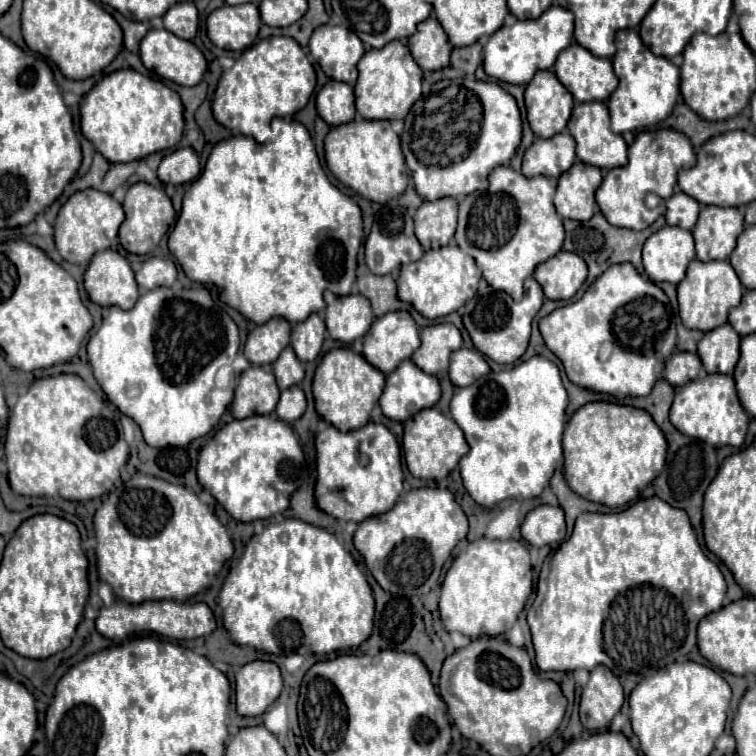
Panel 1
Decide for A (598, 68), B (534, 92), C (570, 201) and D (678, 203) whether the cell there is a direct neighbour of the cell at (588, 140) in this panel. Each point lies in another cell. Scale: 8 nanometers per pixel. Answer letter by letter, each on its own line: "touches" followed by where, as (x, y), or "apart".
A: touches (590, 101)
B: touches (569, 116)
C: touches (590, 164)
D: apart

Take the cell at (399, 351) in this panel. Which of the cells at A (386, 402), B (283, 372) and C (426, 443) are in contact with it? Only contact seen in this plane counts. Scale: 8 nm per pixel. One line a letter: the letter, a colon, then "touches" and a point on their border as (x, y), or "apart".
A: touches (398, 365)
B: apart
C: apart

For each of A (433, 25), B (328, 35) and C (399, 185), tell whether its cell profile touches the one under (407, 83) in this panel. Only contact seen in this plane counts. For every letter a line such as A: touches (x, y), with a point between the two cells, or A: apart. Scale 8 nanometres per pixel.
A: touches (413, 58)
B: touches (357, 68)
C: touches (375, 119)

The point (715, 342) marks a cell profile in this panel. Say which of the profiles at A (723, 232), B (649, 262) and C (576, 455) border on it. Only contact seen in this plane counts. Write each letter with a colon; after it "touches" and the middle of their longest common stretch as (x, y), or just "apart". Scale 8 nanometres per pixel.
A: apart
B: apart
C: apart

